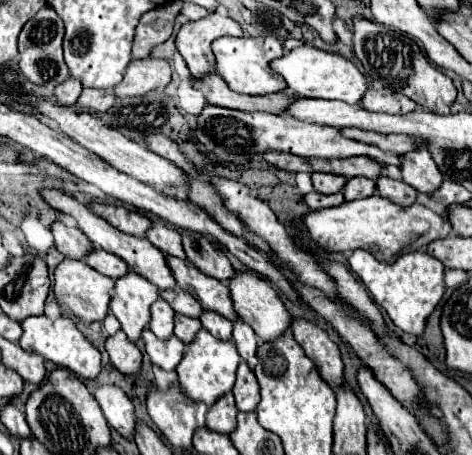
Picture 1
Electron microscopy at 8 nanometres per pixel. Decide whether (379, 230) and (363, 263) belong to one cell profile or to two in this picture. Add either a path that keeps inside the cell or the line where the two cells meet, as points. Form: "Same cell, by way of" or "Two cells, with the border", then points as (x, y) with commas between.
Two cells, with the border (348, 254), (353, 250), (363, 249), (371, 254), (373, 258), (392, 264), (403, 254), (425, 249)

